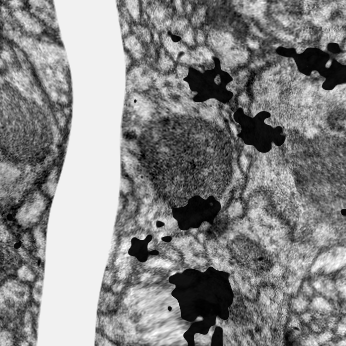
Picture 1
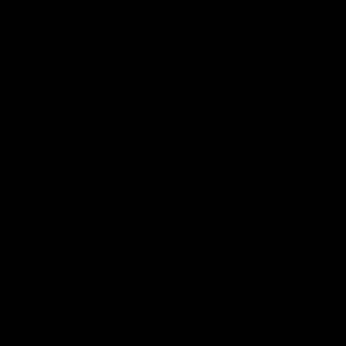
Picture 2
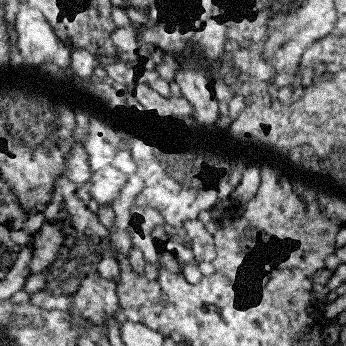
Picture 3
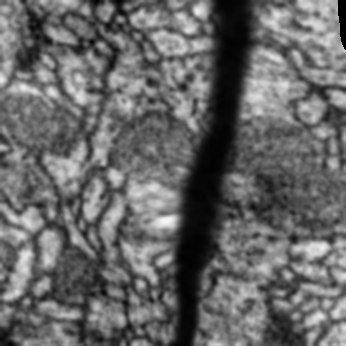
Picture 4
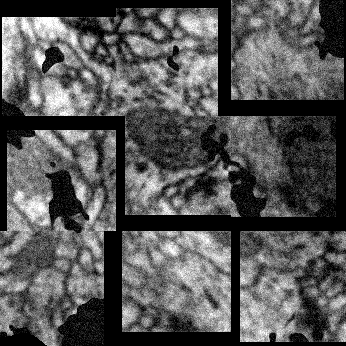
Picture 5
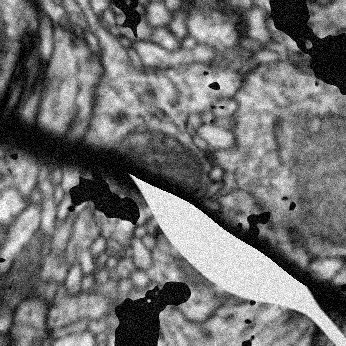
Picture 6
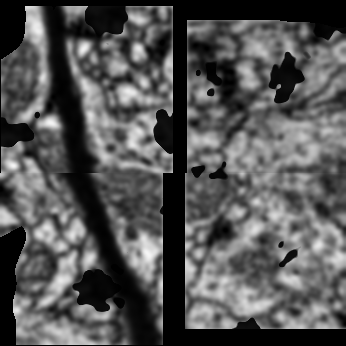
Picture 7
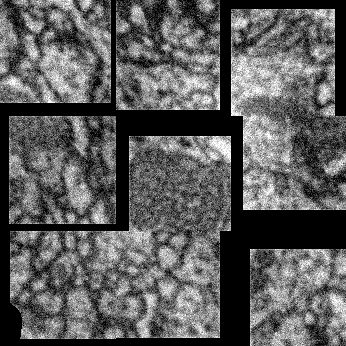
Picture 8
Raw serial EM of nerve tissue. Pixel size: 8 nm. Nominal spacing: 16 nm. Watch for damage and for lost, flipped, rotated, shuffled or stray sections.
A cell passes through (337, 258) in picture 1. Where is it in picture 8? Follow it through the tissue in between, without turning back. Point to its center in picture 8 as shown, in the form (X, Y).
(345, 265)

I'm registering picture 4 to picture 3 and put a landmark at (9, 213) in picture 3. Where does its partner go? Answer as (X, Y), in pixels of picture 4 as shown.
(43, 198)

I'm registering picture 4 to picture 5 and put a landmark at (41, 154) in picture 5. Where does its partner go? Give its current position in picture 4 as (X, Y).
(48, 111)

